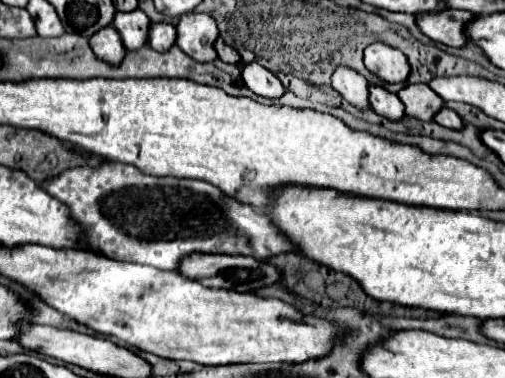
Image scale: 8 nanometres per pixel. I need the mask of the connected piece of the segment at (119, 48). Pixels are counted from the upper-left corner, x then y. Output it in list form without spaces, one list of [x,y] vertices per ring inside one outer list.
[[[105,27],[103,31],[95,33],[91,37],[91,49],[95,51],[95,55],[99,59],[103,59],[105,63],[111,63],[111,65],[119,65],[127,53],[115,27]]]

